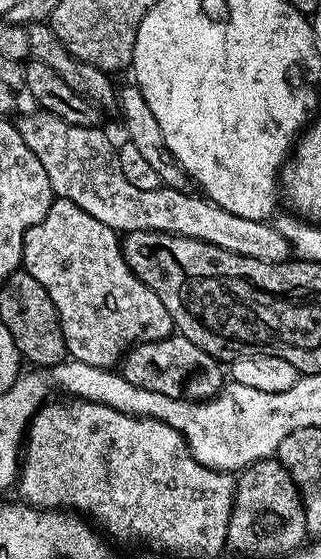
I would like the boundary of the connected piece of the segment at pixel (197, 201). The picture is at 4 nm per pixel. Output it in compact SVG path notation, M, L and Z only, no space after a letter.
M33 111L30 117L25 117L22 121L18 120L16 126L23 135L23 143L27 143L27 147L31 147L31 151L35 151L39 163L43 163L43 171L47 171L47 179L51 179L54 194L60 200L70 201L83 207L83 211L87 211L87 215L95 215L95 219L99 219L99 223L116 229L118 234L126 235L139 231L170 233L173 236L203 240L214 244L215 247L234 252L235 255L263 260L267 263L280 264L290 258L291 250L288 241L283 239L283 236L279 235L275 227L268 222L231 215L231 211L223 211L223 207L213 204L204 196L188 197L190 195L188 192L179 189L162 187L155 191L139 191L139 187L131 187L131 183L127 183L127 178L123 176L123 171L117 162L115 145L105 138L101 127L91 129L79 127L44 111Z

